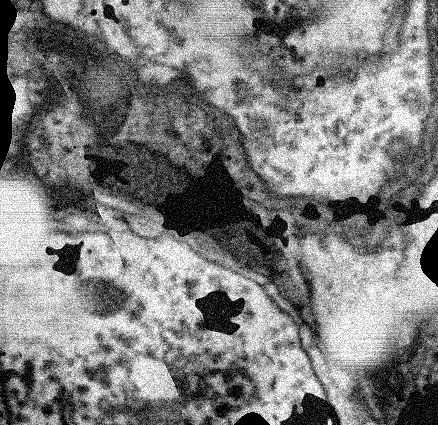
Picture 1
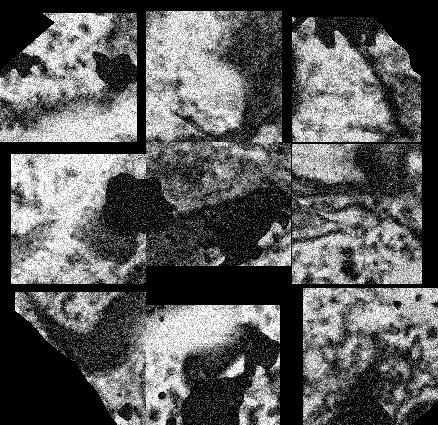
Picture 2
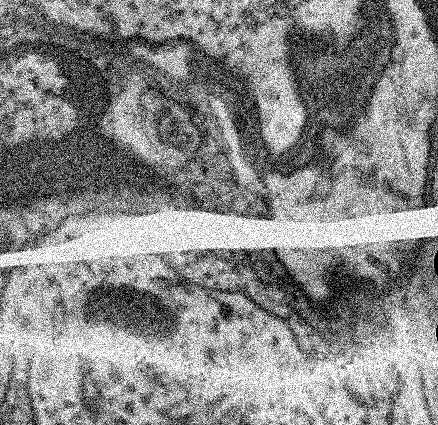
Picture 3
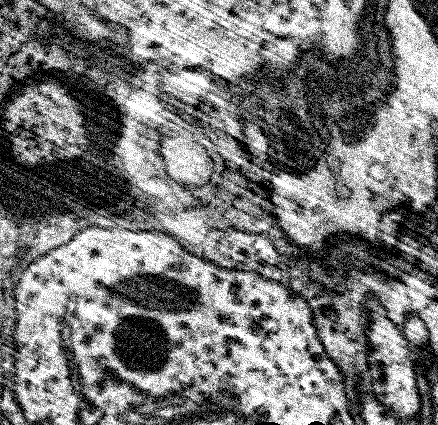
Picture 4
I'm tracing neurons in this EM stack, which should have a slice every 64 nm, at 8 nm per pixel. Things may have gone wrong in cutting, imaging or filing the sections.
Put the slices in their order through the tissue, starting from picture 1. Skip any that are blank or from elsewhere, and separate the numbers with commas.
1, 2, 3, 4

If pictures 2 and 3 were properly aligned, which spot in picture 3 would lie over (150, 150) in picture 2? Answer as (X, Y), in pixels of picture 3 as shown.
(167, 87)

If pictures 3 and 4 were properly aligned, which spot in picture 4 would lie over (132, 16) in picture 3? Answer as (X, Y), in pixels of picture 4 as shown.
(147, 47)

